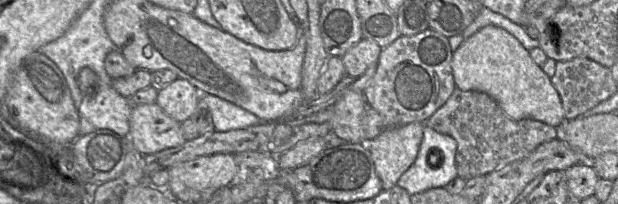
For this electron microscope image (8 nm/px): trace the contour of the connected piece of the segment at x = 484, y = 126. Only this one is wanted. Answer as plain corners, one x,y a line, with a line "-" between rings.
457,87
446,103
423,124
455,139
457,142
455,163
458,176
466,181
478,176
486,176
492,171
522,160
539,145
557,137
555,127
533,119
511,119
486,93
462,91

